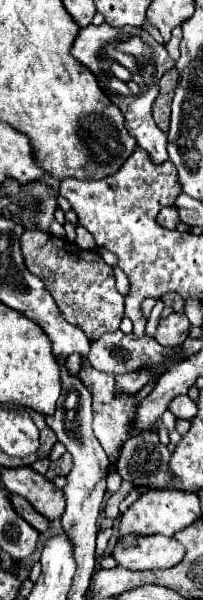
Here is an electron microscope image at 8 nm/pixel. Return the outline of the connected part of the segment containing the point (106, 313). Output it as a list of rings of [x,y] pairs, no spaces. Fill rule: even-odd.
[[[25,230],[19,244],[27,270],[43,280],[67,322],[79,326],[89,340],[119,330],[123,318],[123,296],[115,288],[113,268],[105,264],[97,252],[81,250],[67,238],[57,238],[41,230]]]

